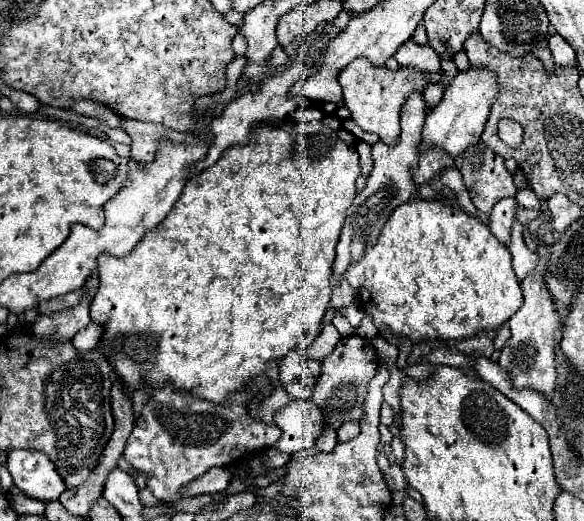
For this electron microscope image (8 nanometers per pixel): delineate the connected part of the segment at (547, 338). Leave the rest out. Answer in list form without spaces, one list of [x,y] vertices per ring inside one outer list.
[[[543,244],[539,248],[539,262],[536,271],[522,281],[524,291],[524,305],[518,313],[508,321],[512,337],[506,341],[500,353],[500,367],[508,373],[512,385],[516,389],[532,389],[544,395],[548,401],[558,401],[556,395],[556,361],[554,361],[554,347],[560,343],[560,315],[556,307],[552,307],[552,297],[548,297],[548,289],[544,289],[542,273],[546,271],[546,263],[550,255],[551,245]]]

